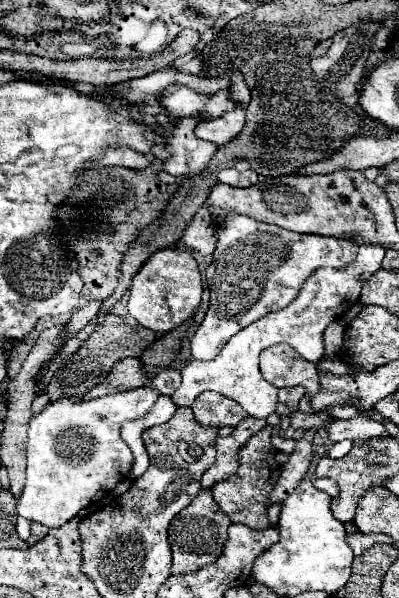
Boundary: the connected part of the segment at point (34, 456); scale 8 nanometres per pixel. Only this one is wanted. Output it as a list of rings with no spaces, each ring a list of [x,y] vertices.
[[[146,385],[90,401],[62,397],[48,403],[30,419],[28,467],[26,483],[16,503],[18,515],[56,529],[76,517],[80,509],[108,495],[132,469],[132,451],[120,437],[122,421],[142,417],[160,395],[156,387]]]

